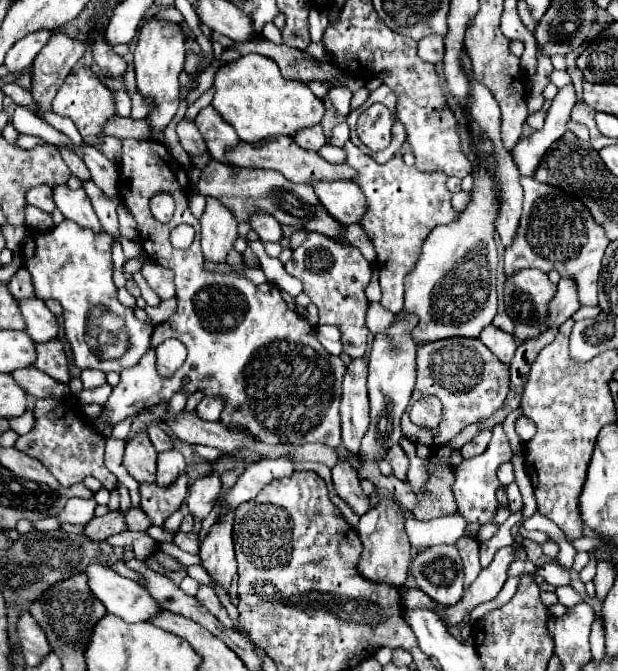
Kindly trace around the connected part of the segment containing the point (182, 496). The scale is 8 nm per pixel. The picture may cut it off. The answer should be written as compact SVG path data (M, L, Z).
M182 474L178 478L178 482L174 486L166 486L166 488L158 488L154 484L140 484L140 494L142 494L142 502L140 508L146 512L146 516L152 520L154 526L164 526L164 520L174 514L180 504L186 500L186 492L188 492L188 478L186 474Z

